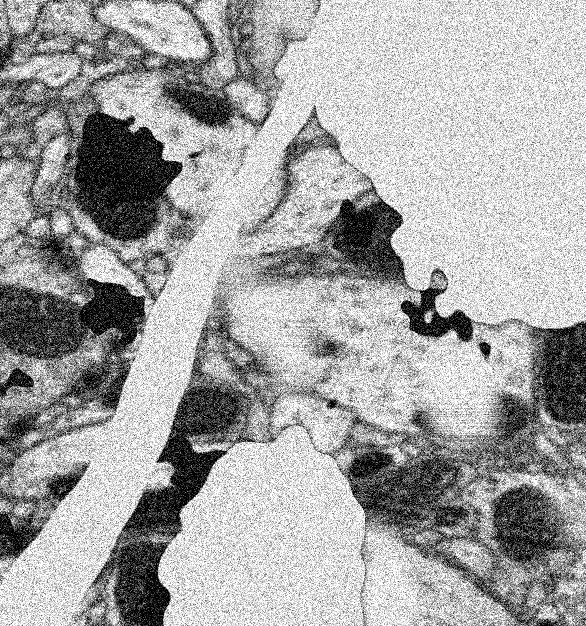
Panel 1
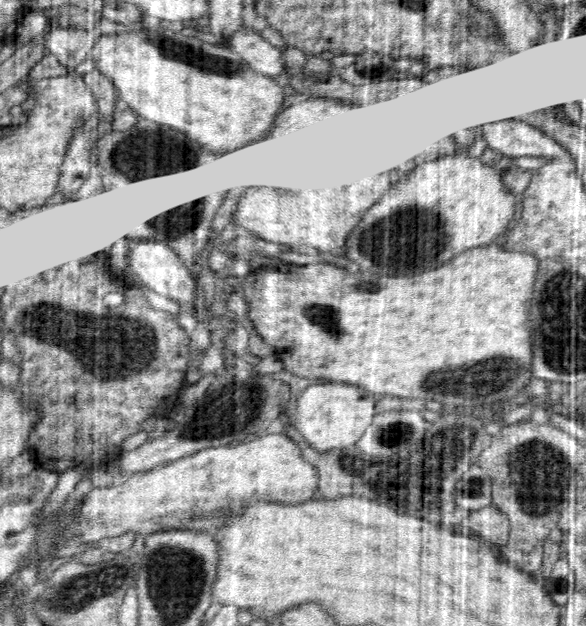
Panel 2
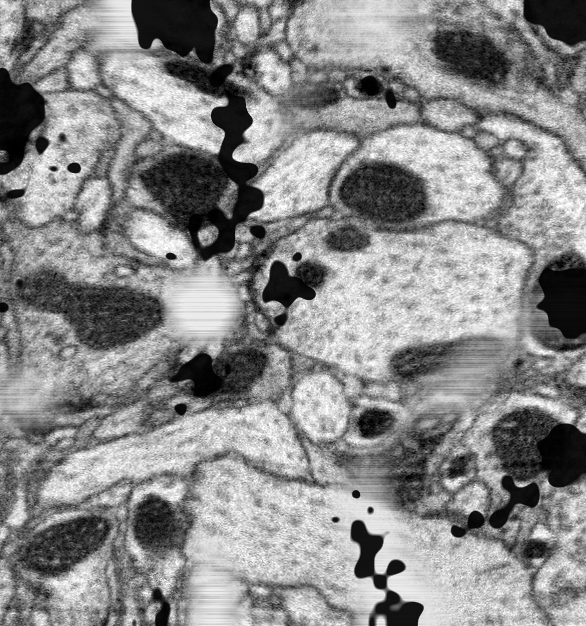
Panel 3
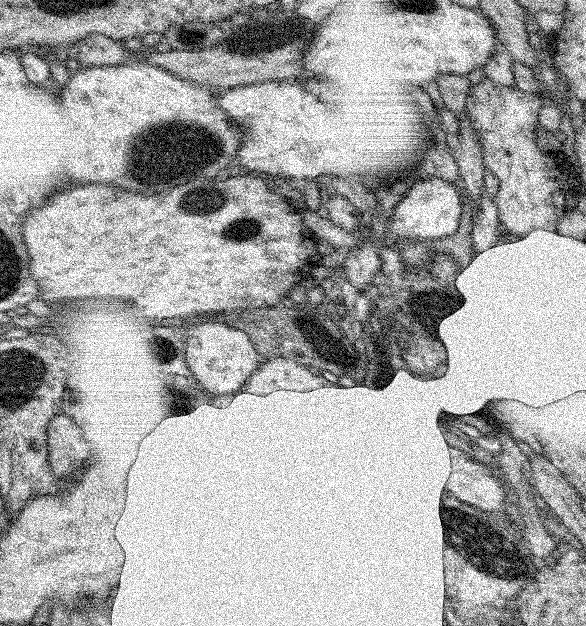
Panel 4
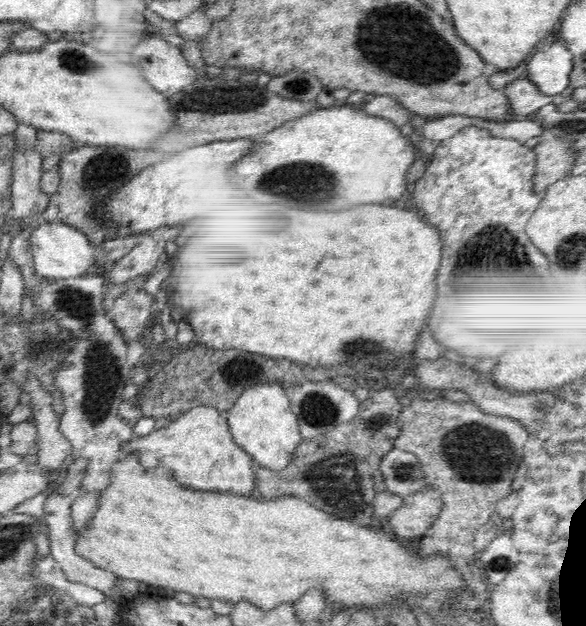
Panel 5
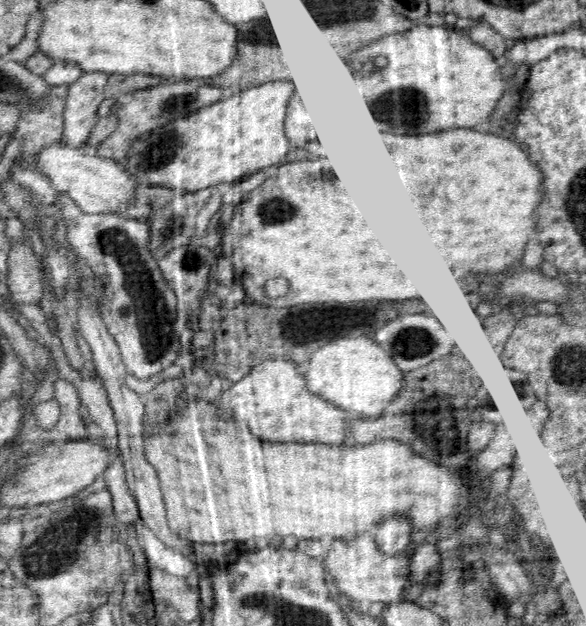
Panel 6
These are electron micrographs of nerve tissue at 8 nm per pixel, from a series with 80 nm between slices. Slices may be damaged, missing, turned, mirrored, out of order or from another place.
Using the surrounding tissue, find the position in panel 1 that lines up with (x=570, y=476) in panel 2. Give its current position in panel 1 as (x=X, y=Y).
(x=560, y=522)

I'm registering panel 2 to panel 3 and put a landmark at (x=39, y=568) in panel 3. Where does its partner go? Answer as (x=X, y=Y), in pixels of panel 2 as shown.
(x=48, y=617)

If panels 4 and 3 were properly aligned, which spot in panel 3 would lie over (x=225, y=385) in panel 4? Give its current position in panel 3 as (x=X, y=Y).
(x=321, y=443)

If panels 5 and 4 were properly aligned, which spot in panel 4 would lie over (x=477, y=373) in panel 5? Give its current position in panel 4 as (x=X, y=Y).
(x=9, y=317)

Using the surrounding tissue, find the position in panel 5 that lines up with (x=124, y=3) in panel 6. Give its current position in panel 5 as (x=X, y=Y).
(x=49, y=56)

